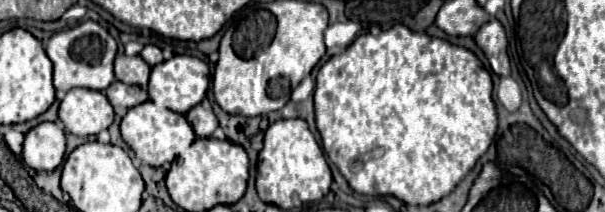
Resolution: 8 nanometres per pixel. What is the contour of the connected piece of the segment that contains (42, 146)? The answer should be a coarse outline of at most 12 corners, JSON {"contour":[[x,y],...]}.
{"contour":[[43,121],[23,141],[23,161],[53,171],[65,157],[65,133]]}

